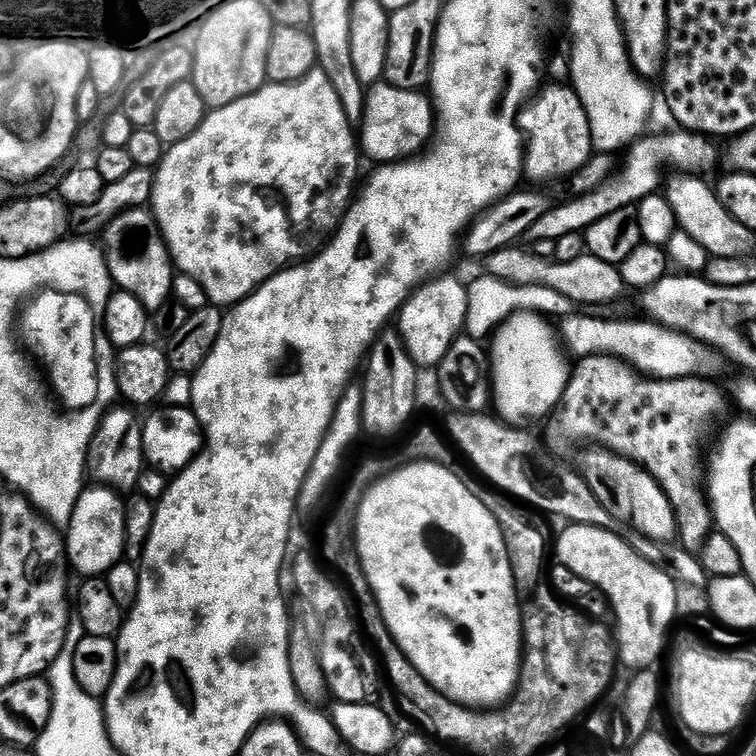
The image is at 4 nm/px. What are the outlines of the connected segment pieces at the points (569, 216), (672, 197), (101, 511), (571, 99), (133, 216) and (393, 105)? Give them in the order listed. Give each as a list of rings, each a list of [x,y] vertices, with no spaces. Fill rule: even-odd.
[[[650,134],[636,140],[634,146],[627,149],[628,165],[625,168],[623,165],[617,175],[600,188],[595,188],[593,192],[569,199],[569,204],[562,205],[561,203],[552,208],[548,214],[543,214],[542,218],[538,218],[528,229],[527,239],[555,242],[564,235],[584,234],[592,224],[606,218],[616,210],[639,205],[640,201],[653,195],[659,189],[656,187],[660,184],[660,171],[665,170],[667,165],[664,152],[668,152],[668,148],[668,144],[660,144],[660,140],[652,139]]]
[[[688,174],[685,180],[672,180],[666,189],[666,195],[670,206],[676,215],[679,231],[685,237],[689,236],[700,248],[705,248],[715,259],[720,262],[729,260],[740,261],[740,242],[750,240],[751,228],[742,226],[742,222],[735,220],[733,216],[722,206],[722,202],[716,197],[715,191],[700,176]]]
[[[103,486],[91,487],[85,487],[76,497],[76,505],[66,525],[66,551],[69,565],[75,571],[77,568],[82,574],[81,577],[100,578],[125,559],[126,504],[121,493],[113,489]]]
[[[560,84],[546,88],[518,117],[518,127],[526,141],[523,175],[540,184],[547,180],[567,181],[594,155],[593,124],[580,101],[579,91],[572,86],[563,88]]]
[[[147,207],[131,208],[109,222],[103,233],[102,247],[108,257],[108,273],[117,289],[134,294],[149,313],[156,311],[172,296],[174,265],[168,244]]]
[[[377,82],[367,89],[368,97],[362,100],[364,125],[358,128],[358,144],[363,155],[376,162],[399,162],[414,156],[420,146],[420,96],[419,91],[396,89]]]

